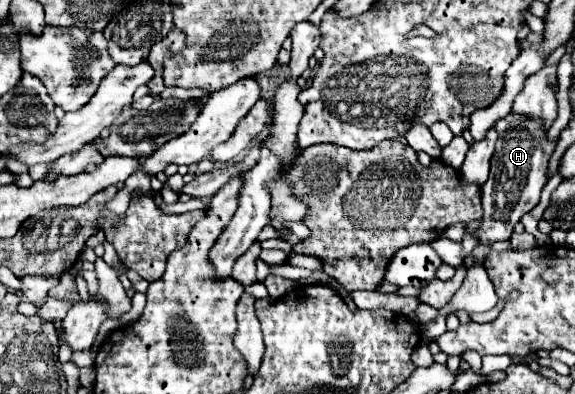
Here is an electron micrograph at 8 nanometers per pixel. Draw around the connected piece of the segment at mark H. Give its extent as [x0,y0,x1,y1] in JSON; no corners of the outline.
[473,111,555,245]

